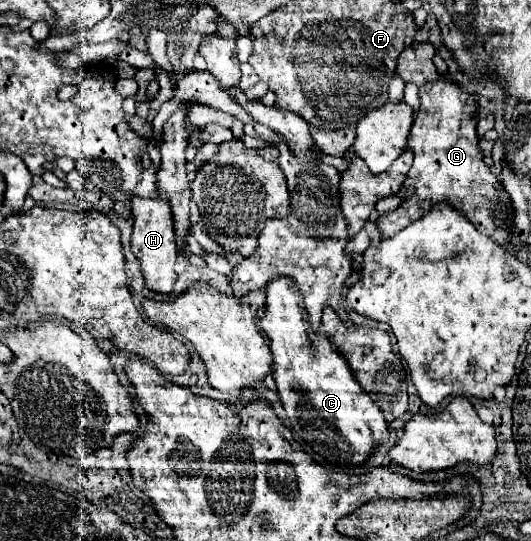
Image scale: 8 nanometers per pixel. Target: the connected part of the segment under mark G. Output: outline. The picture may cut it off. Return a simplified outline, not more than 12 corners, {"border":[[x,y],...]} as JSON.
{"border":[[419,90],[391,238],[447,202],[507,248],[515,214],[477,146],[475,98]]}

